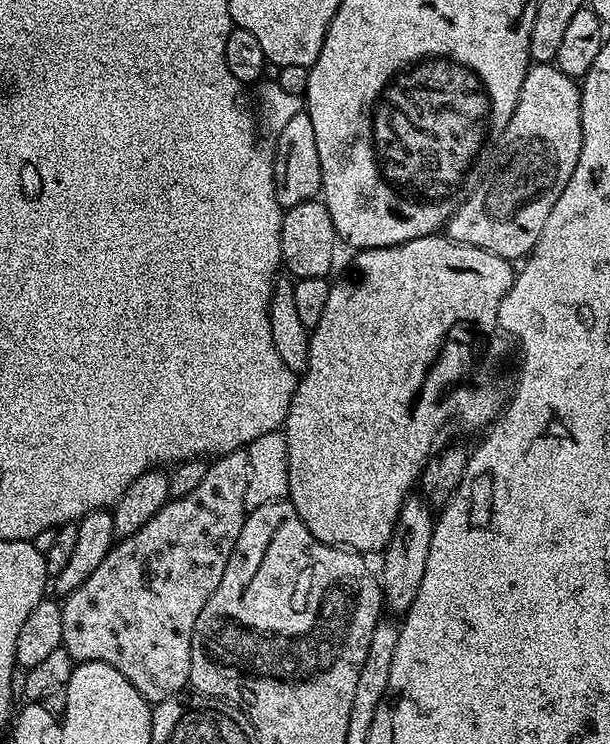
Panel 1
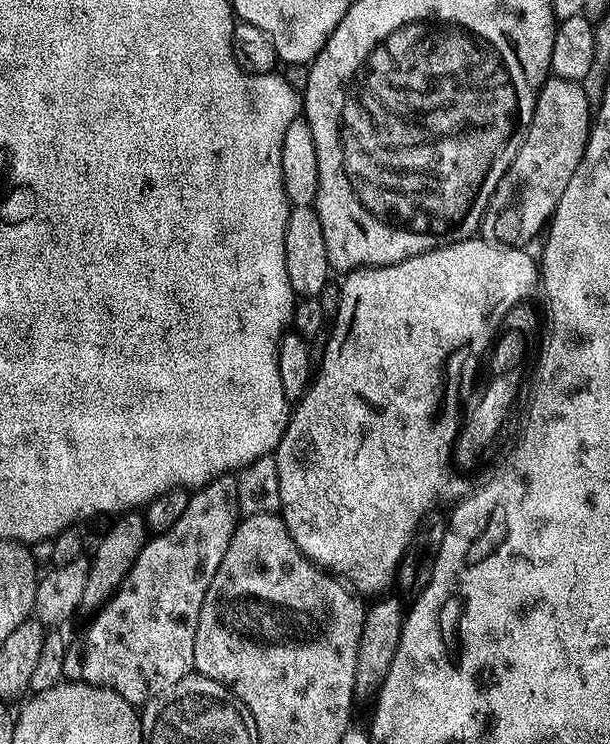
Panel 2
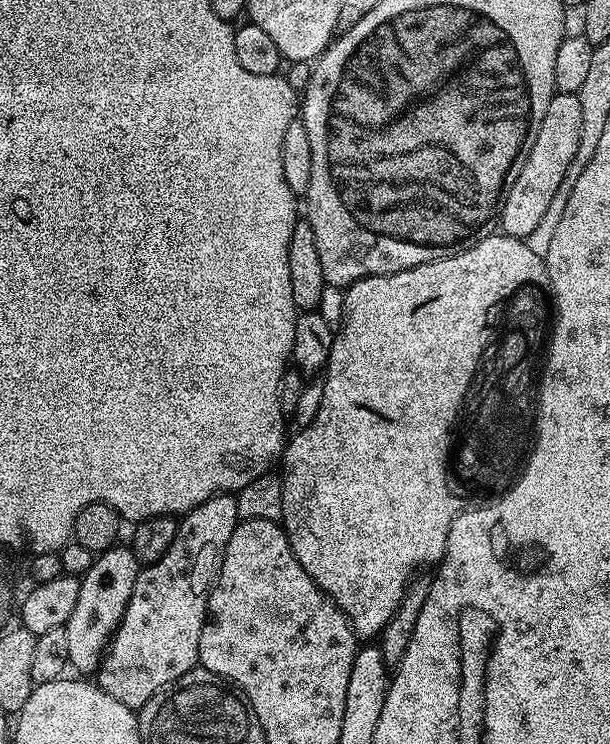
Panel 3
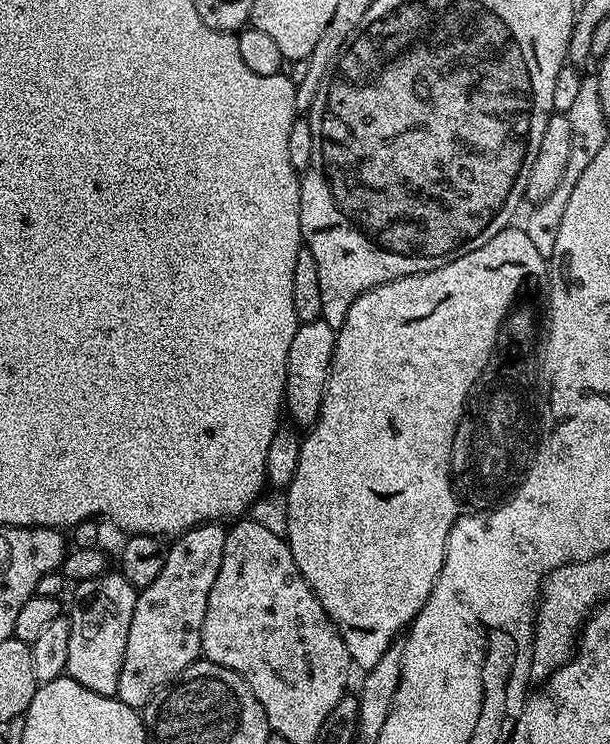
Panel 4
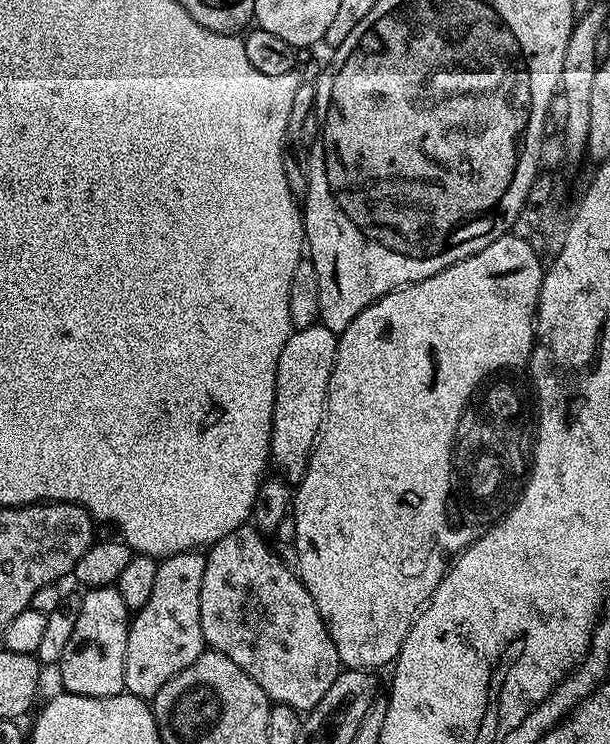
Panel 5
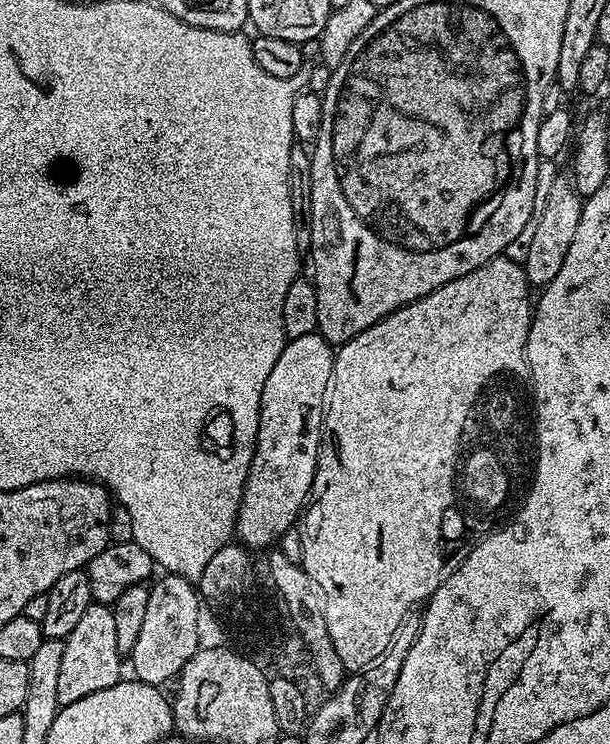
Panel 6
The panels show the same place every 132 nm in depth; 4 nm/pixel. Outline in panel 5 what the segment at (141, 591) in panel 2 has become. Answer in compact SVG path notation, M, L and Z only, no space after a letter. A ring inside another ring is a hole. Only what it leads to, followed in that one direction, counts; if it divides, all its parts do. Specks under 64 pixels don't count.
M197 550L194 552L179 552L173 556L163 557L158 563L158 575L154 577L154 590L150 590L150 599L147 600L146 606L142 606L131 617L128 626L128 641L126 642L126 666L124 667L124 692L130 696L139 696L141 698L151 698L158 694L158 690L162 690L162 686L166 686L166 682L170 678L174 678L182 670L186 670L186 666L190 666L196 659L206 651L204 643L204 635L202 634L202 618L200 617L200 599L202 598L202 574L206 570L206 562L204 561L205 553Z

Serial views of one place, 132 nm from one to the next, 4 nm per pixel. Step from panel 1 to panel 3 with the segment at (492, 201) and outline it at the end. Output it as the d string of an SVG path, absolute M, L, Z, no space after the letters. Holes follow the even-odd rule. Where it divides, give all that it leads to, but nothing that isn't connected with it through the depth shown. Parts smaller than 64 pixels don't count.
M576 93L553 94L550 106L546 106L546 114L542 114L534 146L530 146L526 162L522 162L518 174L512 177L500 205L498 228L503 235L527 238L538 227L538 221L550 207L558 186L562 186L562 178L566 178L566 169L570 162L574 162L574 153L578 150L578 134L581 130L582 106L578 103Z

